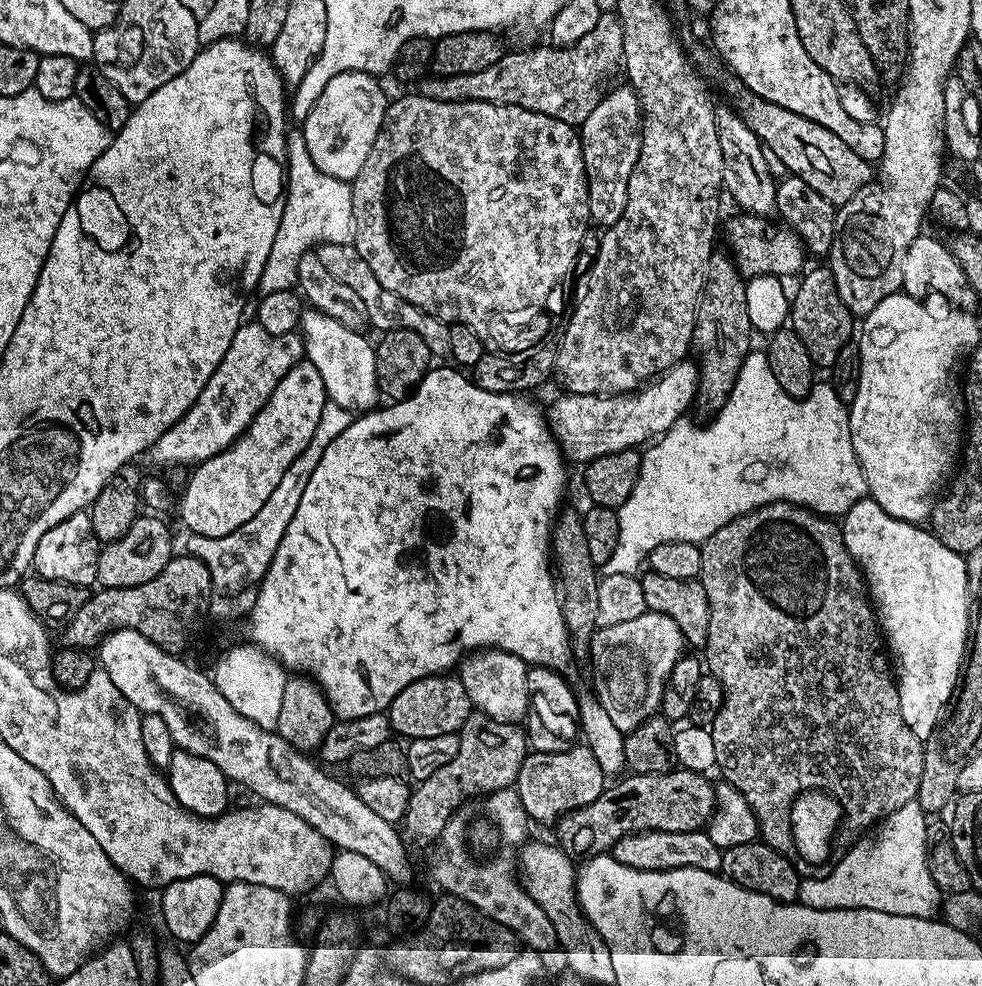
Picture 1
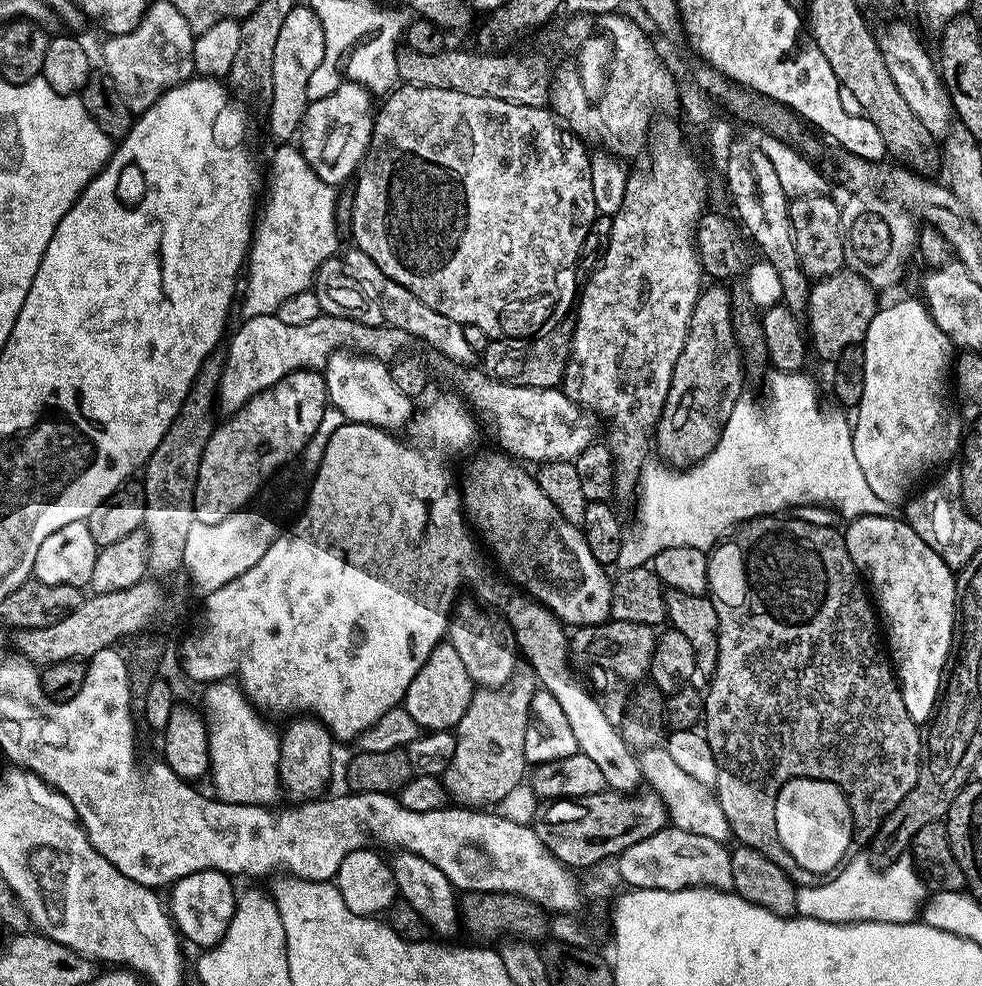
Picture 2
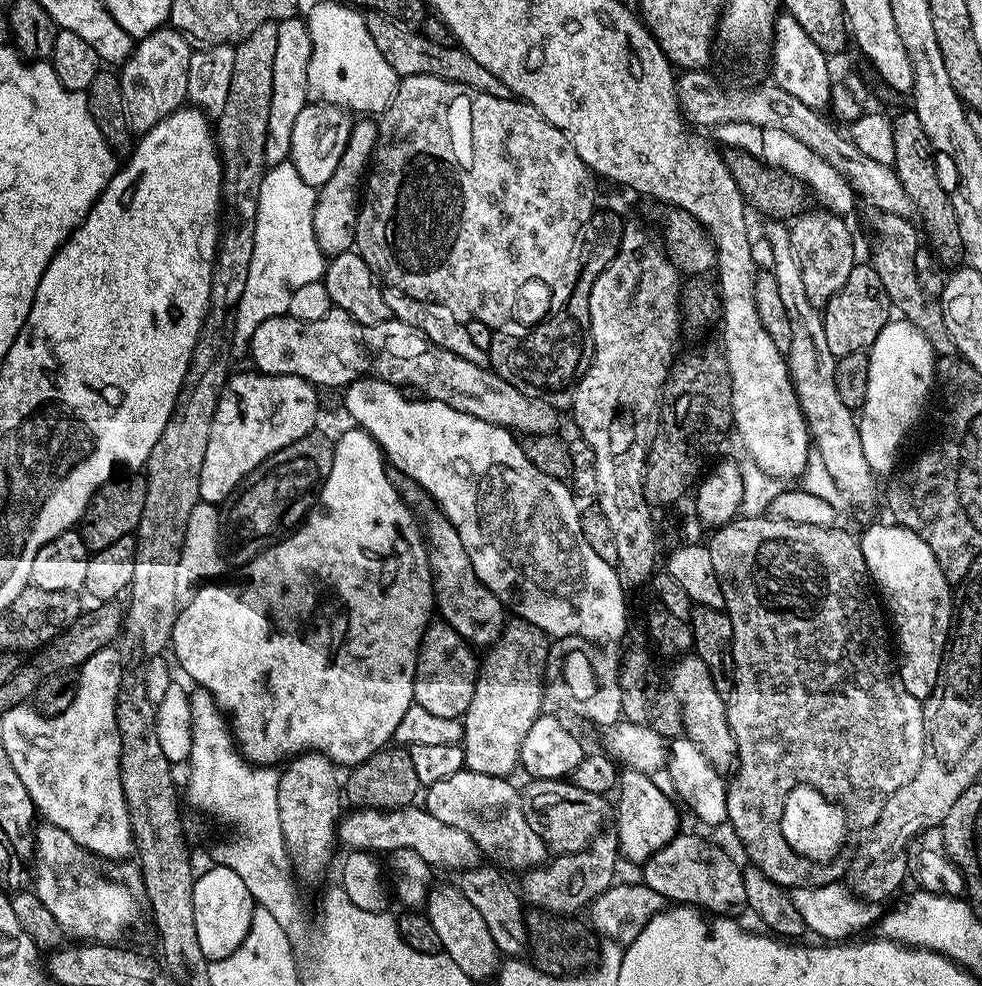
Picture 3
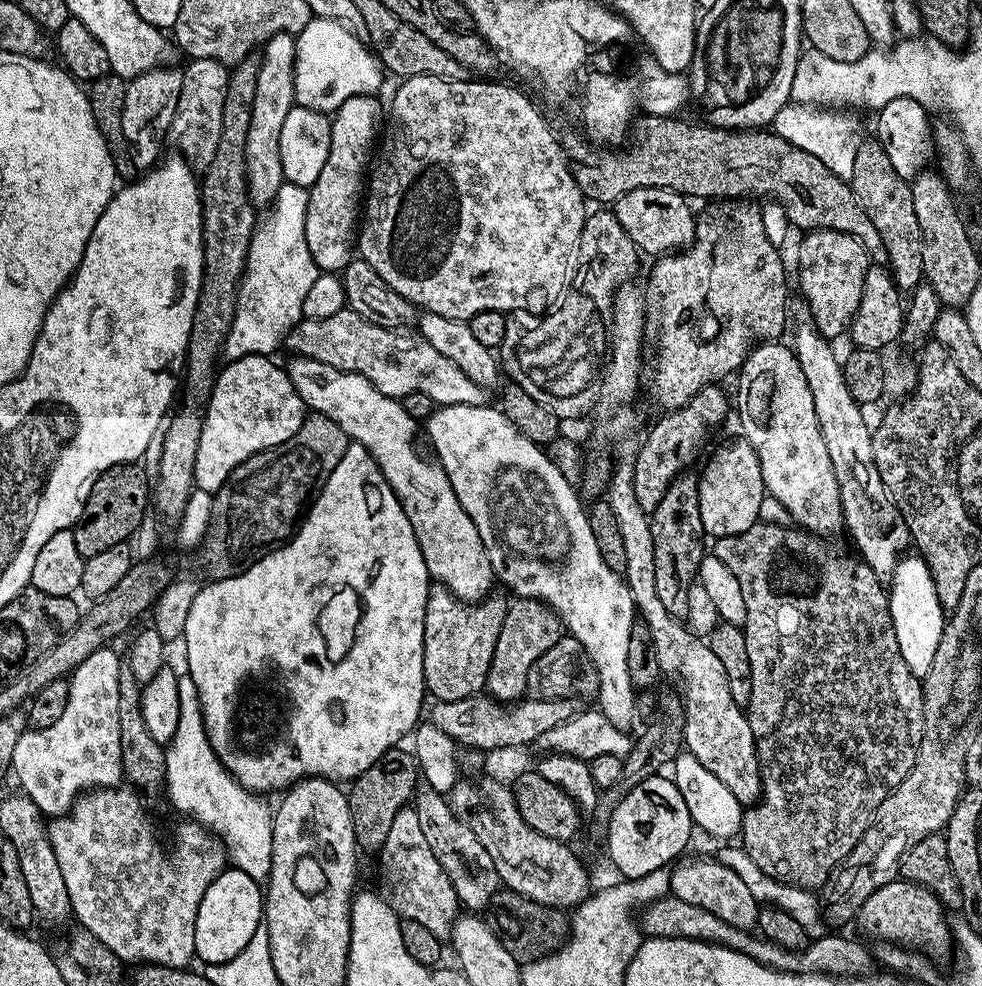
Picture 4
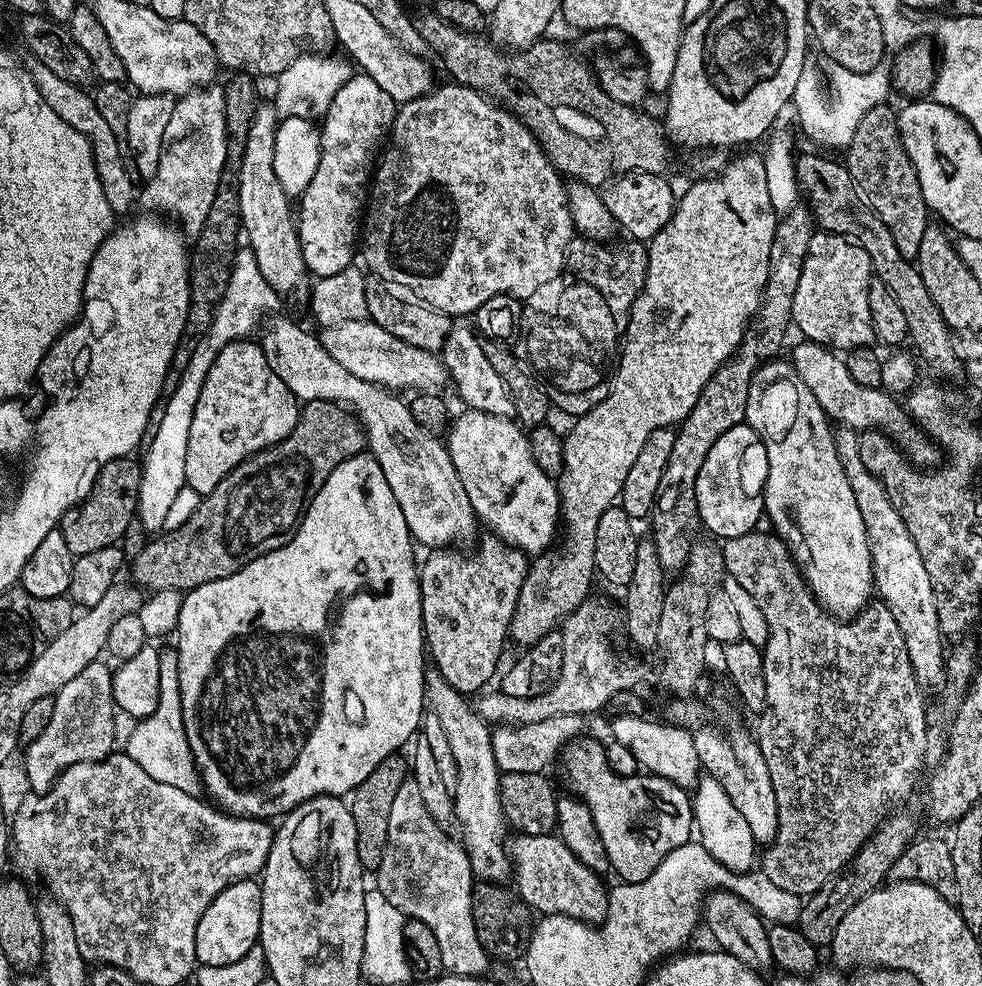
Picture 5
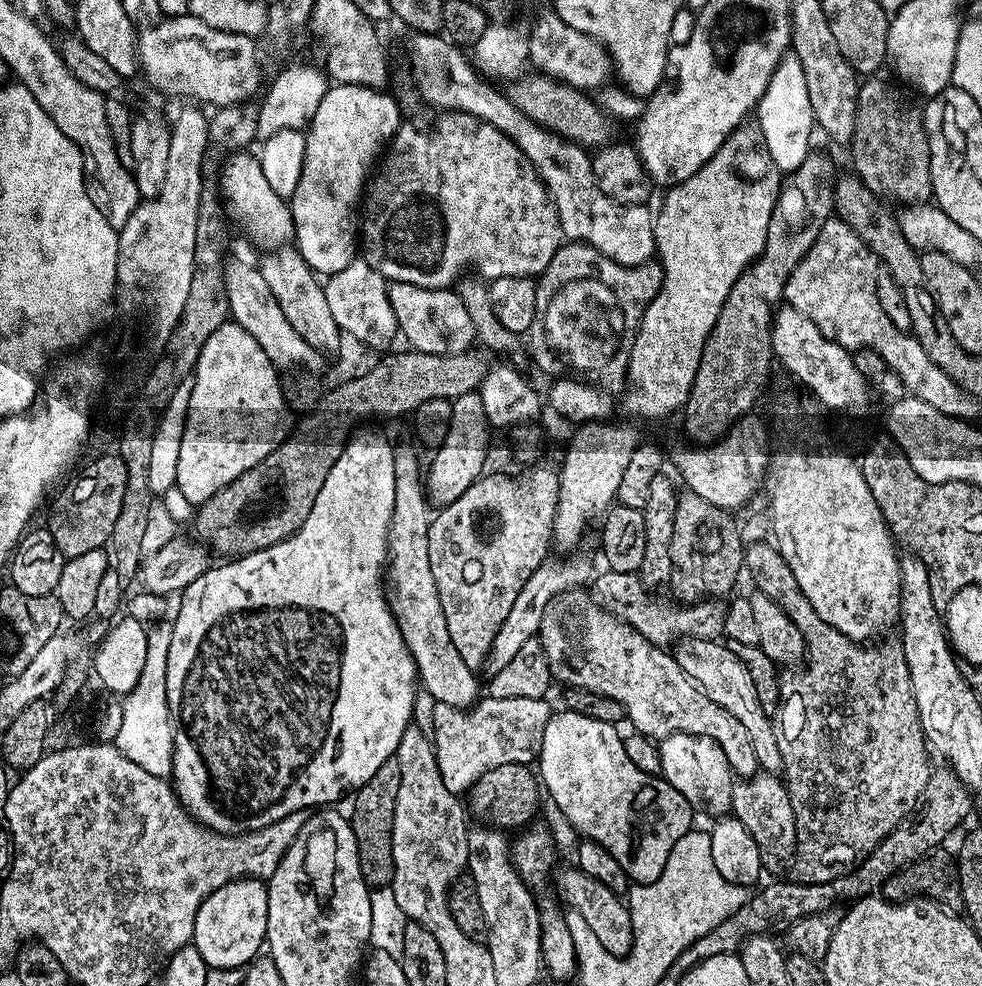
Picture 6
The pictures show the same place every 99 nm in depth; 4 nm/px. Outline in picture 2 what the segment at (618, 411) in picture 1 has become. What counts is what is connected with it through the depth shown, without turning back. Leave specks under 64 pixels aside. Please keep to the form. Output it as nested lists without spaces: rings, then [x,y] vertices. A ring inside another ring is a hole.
[[[456,366],[452,369],[452,380],[456,383],[455,391],[459,393],[461,397],[466,401],[469,409],[477,417],[483,418],[485,416],[486,419],[489,420],[490,423],[496,427],[496,436],[500,439],[499,447],[503,449],[507,455],[515,458],[520,462],[528,462],[524,460],[536,460],[535,462],[545,462],[545,461],[569,461],[574,462],[578,458],[578,454],[582,454],[582,450],[586,450],[591,446],[592,443],[597,439],[596,436],[596,428],[592,423],[594,423],[593,417],[589,415],[589,413],[585,412],[584,409],[579,408],[574,401],[572,401],[565,392],[563,392],[559,387],[554,388],[535,388],[534,386],[522,386],[521,384],[507,384],[504,380],[497,380],[493,378],[487,371],[479,372],[478,367],[464,367],[464,366]]]

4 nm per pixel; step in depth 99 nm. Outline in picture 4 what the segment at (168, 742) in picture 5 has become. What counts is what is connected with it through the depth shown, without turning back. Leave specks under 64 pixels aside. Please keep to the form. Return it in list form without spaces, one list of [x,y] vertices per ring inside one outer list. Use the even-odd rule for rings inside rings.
[[[187,674],[177,675],[178,726],[171,741],[164,748],[164,788],[168,800],[182,812],[183,817],[204,825],[222,841],[227,859],[245,873],[247,879],[267,881],[272,865],[273,809],[263,795],[247,792],[214,754],[208,741],[198,698],[198,686]]]

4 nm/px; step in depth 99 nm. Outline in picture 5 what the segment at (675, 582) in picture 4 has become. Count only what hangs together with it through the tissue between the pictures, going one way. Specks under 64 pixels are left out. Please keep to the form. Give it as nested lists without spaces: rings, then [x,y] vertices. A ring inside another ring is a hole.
[[[795,206],[779,217],[774,242],[770,246],[770,274],[764,287],[764,298],[760,302],[760,311],[756,313],[748,331],[745,332],[744,340],[740,343],[740,351],[716,371],[714,378],[710,378],[710,382],[702,390],[694,410],[690,410],[690,414],[684,419],[683,424],[679,425],[674,440],[674,450],[670,454],[670,462],[666,462],[666,470],[662,470],[662,482],[658,482],[658,494],[650,517],[650,525],[653,526],[650,540],[656,545],[657,556],[661,560],[661,566],[665,573],[683,573],[690,558],[692,545],[697,543],[696,531],[701,531],[702,525],[695,497],[695,483],[700,479],[703,460],[710,452],[710,448],[714,446],[714,442],[718,442],[718,438],[722,437],[722,434],[730,430],[731,427],[745,423],[746,398],[753,374],[761,364],[781,355],[780,343],[784,340],[784,331],[792,324],[794,290],[798,290],[798,278],[802,278],[802,266],[806,262],[806,254],[810,250],[810,238],[813,231],[812,212],[807,206]]]

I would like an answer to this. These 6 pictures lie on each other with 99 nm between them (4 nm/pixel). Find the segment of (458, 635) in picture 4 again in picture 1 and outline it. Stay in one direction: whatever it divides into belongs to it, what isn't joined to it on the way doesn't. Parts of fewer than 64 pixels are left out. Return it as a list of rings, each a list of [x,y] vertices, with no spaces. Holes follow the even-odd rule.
[[[441,674],[427,676],[402,690],[386,709],[391,724],[391,731],[396,736],[404,736],[408,740],[418,738],[438,738],[438,734],[459,733],[460,727],[468,721],[474,707],[467,697],[466,689],[459,675]]]

